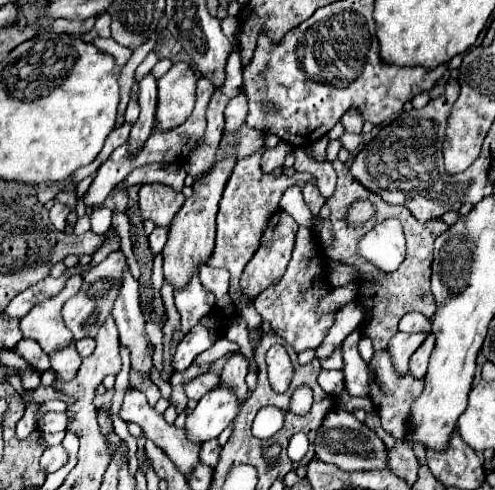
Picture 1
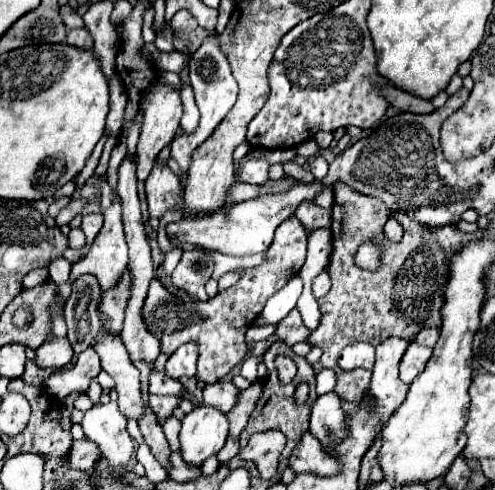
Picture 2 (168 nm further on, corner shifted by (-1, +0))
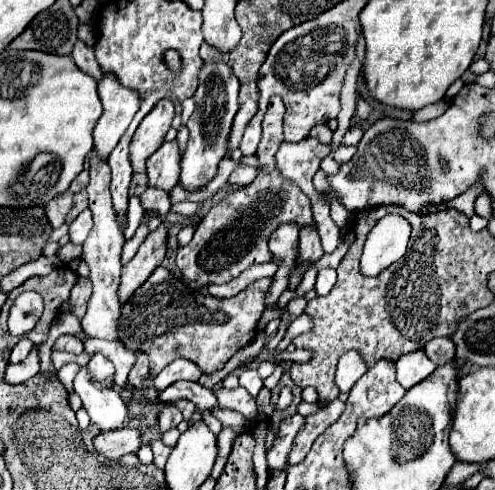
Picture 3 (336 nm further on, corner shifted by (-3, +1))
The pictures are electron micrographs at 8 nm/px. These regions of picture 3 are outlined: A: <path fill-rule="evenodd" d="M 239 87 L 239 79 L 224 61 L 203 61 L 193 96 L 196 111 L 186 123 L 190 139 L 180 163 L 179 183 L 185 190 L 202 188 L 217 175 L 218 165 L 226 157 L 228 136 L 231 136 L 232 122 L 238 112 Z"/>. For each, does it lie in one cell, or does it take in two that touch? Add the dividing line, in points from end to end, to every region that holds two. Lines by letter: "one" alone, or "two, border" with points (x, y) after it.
A: one

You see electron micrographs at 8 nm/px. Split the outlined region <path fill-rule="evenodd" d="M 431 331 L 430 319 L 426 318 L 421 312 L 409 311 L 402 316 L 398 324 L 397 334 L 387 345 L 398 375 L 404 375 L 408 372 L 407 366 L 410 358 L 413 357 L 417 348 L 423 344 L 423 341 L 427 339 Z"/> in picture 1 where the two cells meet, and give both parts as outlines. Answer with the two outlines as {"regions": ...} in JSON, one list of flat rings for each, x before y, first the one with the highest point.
{"regions":[[[409,311,402,316,399,324,398,331,406,333,417,333,432,331,432,324,429,318,419,311]],[[398,331,393,339,388,342,387,348,390,350,393,365,396,367,398,375,404,375,408,372,407,366,410,358,413,357,417,348,423,344,423,341,427,339,429,333,431,332,406,333]]]}

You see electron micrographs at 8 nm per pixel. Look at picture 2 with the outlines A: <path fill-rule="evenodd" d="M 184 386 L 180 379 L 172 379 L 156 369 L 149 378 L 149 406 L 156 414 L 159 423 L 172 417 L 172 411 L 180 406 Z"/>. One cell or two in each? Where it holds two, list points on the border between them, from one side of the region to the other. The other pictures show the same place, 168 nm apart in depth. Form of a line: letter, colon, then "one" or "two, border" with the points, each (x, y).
A: two, border (149, 395), (152, 393), (157, 395), (170, 394), (180, 398)

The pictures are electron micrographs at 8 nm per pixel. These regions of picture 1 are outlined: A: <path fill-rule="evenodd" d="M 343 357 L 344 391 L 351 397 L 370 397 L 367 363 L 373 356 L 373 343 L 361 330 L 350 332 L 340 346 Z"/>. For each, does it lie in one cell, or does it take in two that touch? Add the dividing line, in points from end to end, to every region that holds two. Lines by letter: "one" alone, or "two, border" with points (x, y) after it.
A: two, border (363, 334), (358, 340), (357, 350), (360, 357), (366, 363)

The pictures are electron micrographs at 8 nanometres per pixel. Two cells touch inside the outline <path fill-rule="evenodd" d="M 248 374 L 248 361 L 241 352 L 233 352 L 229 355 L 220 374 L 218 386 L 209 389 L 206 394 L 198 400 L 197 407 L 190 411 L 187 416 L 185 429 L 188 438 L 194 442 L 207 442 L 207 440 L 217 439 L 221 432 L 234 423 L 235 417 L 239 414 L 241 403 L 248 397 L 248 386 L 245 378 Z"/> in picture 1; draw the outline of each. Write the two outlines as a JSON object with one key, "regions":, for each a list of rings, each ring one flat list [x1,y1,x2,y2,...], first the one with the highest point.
{"regions":[[[233,352,229,355,224,365,223,371,220,374,220,381,228,383,236,389,237,398,240,398,241,403,248,397,248,386,245,384,245,378,248,374,248,361,241,352]],[[223,381,209,389,198,400,197,407,187,416,185,429,188,438,194,442,217,439,221,432,234,423,241,409,236,389]]]}

